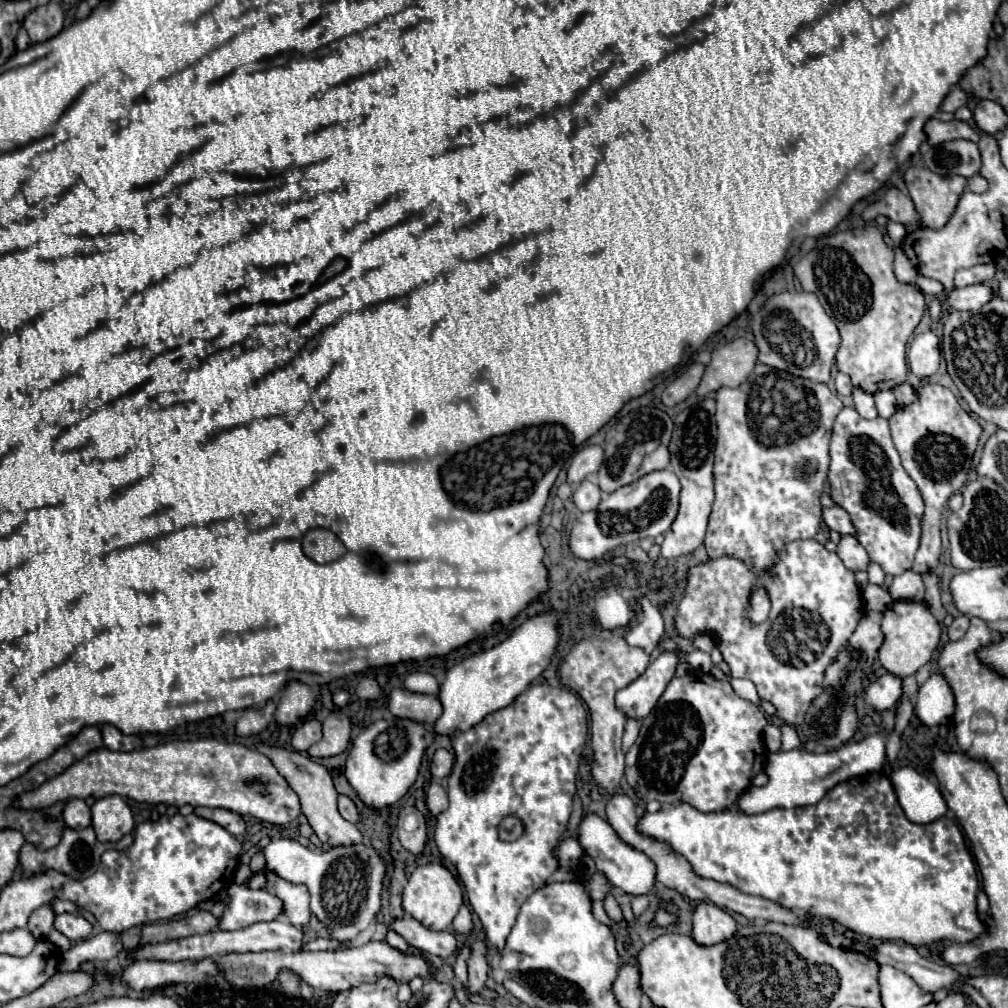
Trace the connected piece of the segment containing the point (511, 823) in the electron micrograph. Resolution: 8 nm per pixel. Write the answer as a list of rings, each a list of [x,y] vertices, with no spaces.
[[[512,815],[504,817],[498,829],[500,829],[500,837],[502,837],[504,841],[516,841],[516,839],[524,833],[522,821],[520,821],[518,817],[512,817]]]

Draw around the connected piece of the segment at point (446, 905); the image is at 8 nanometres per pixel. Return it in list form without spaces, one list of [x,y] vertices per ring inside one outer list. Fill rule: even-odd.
[[[424,865],[424,867],[416,867],[416,871],[408,877],[408,885],[404,887],[404,895],[402,895],[402,909],[432,931],[448,931],[462,901],[464,901],[462,889],[446,867]]]

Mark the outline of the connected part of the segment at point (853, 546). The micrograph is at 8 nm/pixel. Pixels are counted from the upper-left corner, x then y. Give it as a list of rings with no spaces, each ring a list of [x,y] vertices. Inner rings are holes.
[[[842,535],[840,543],[838,543],[838,549],[836,549],[838,557],[842,559],[842,563],[852,569],[854,573],[856,571],[866,571],[868,563],[870,563],[870,557],[868,553],[864,551],[864,547],[850,535]]]

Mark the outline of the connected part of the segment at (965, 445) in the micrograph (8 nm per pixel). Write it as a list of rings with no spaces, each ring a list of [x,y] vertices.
[[[926,383],[918,389],[918,401],[906,407],[900,407],[890,417],[890,429],[894,445],[900,453],[902,465],[912,481],[918,485],[924,499],[924,517],[922,517],[922,537],[920,547],[912,565],[912,571],[932,573],[940,563],[942,539],[940,539],[940,521],[942,511],[950,495],[960,491],[966,483],[966,475],[970,469],[970,461],[982,433],[982,427],[976,419],[972,419],[950,393],[950,389],[942,385]]]

